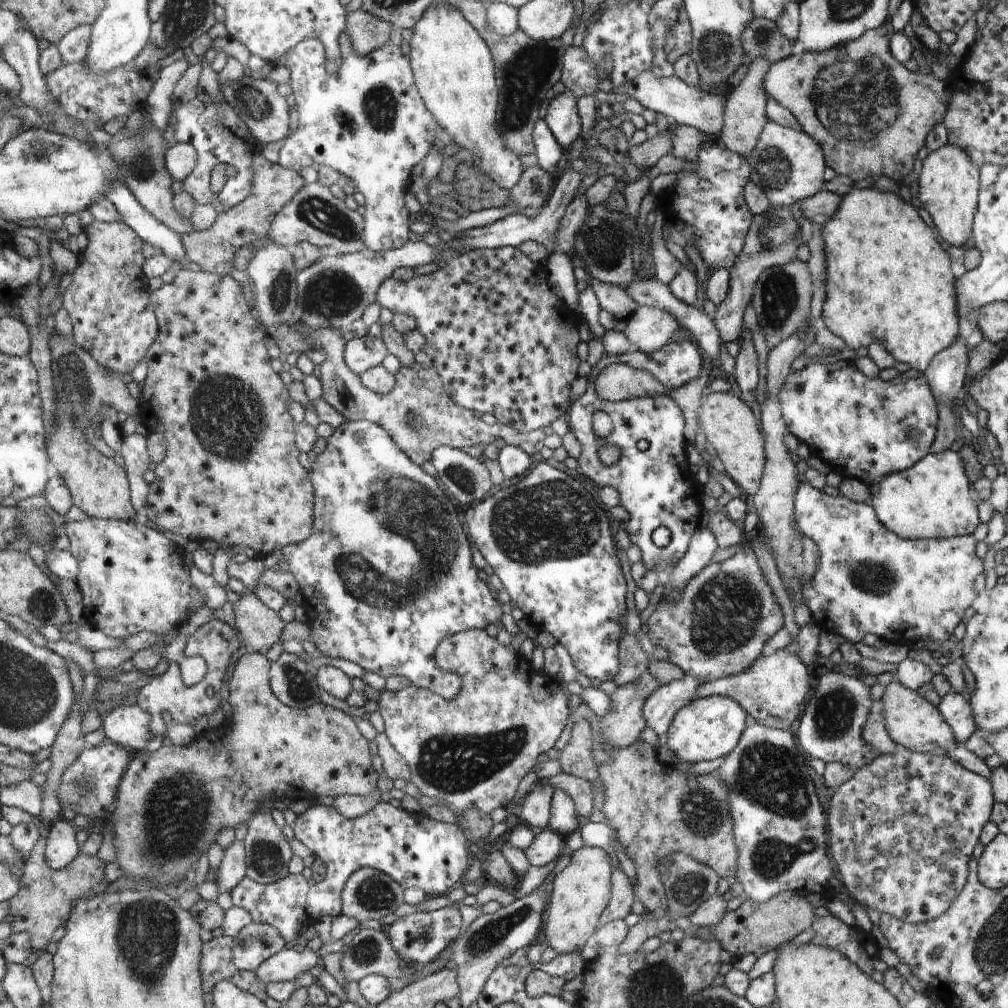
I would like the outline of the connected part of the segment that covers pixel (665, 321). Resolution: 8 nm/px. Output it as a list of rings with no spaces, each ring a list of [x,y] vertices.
[[[638,306],[623,332],[628,342],[632,342],[632,349],[654,354],[672,338],[678,326],[680,324],[674,314],[668,314],[666,310],[654,306]]]

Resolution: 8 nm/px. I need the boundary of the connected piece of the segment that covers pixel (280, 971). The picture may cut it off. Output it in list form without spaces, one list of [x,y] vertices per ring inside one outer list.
[[[307,947],[298,950],[292,948],[281,948],[280,952],[269,956],[256,970],[254,976],[260,982],[276,983],[280,981],[297,981],[313,966],[320,962],[320,951],[312,952]]]

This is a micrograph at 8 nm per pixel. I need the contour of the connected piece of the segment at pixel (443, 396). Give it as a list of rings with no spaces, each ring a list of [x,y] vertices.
[[[303,324],[294,326],[292,331],[299,331],[312,338],[314,346],[323,349],[327,354],[326,360],[317,367],[317,373],[321,380],[322,397],[330,406],[336,409],[346,420],[370,420],[381,426],[392,436],[392,439],[418,466],[433,457],[441,446],[453,448],[468,448],[470,446],[488,446],[495,440],[504,440],[505,444],[516,446],[529,454],[532,458],[538,455],[536,444],[542,442],[547,436],[543,430],[520,432],[512,426],[495,423],[488,426],[476,416],[472,416],[472,410],[466,410],[458,406],[450,394],[442,386],[441,377],[436,368],[424,368],[419,362],[414,362],[410,368],[400,366],[395,374],[396,385],[388,394],[373,393],[361,382],[359,375],[352,372],[345,364],[344,352],[347,343],[341,330],[334,328],[326,330],[312,330]]]

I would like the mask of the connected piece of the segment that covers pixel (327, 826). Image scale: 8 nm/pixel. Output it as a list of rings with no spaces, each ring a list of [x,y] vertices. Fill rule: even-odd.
[[[380,802],[370,812],[355,819],[344,818],[333,806],[312,804],[303,814],[297,815],[292,828],[295,838],[304,846],[308,846],[315,856],[324,862],[326,878],[320,883],[310,884],[301,874],[288,874],[272,884],[262,884],[246,876],[242,879],[242,884],[232,891],[235,905],[247,910],[253,922],[276,927],[285,942],[298,941],[302,933],[309,926],[314,926],[322,916],[341,914],[341,893],[346,881],[362,867],[370,867],[387,874],[403,889],[418,888],[427,895],[427,898],[444,896],[452,886],[460,885],[458,880],[468,868],[466,838],[458,825],[438,822],[426,816],[424,812],[408,812],[390,803]]]

